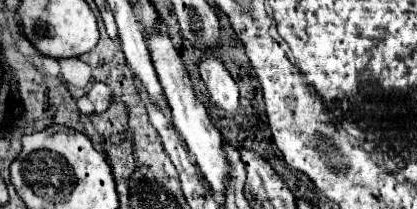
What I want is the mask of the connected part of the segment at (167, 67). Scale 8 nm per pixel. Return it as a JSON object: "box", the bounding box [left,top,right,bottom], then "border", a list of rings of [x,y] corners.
{"box":[147,17,229,193],"border":[[[161,17],[157,19],[157,37],[147,37],[147,49],[151,53],[159,83],[163,87],[163,93],[167,97],[167,105],[171,107],[171,121],[173,121],[175,129],[183,137],[189,153],[195,157],[195,163],[199,165],[203,177],[209,181],[213,191],[225,193],[225,181],[229,177],[229,163],[225,161],[225,153],[221,149],[221,133],[211,123],[211,117],[207,115],[205,105],[195,97],[195,93],[191,89],[189,73],[187,73],[187,69],[185,69],[185,65],[181,61],[181,55],[175,49],[173,41],[169,37],[167,25],[165,25],[165,21]]]}

